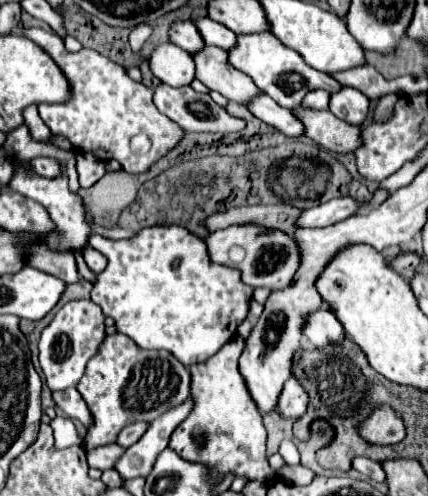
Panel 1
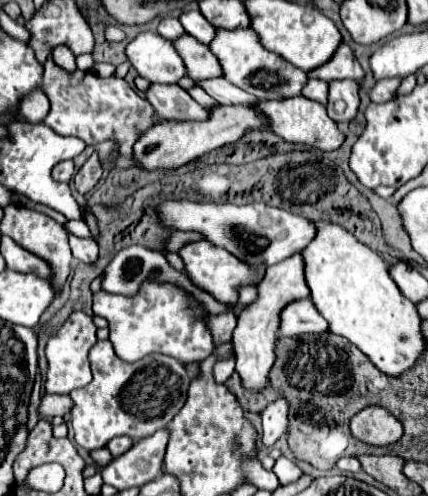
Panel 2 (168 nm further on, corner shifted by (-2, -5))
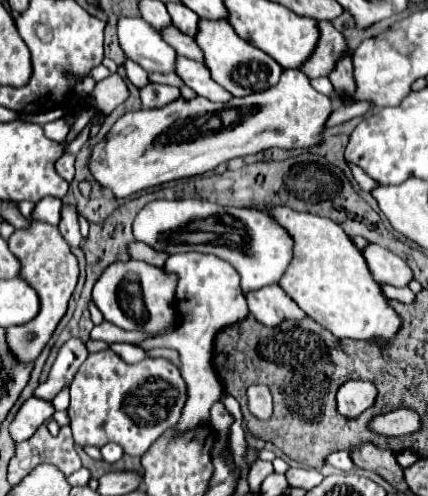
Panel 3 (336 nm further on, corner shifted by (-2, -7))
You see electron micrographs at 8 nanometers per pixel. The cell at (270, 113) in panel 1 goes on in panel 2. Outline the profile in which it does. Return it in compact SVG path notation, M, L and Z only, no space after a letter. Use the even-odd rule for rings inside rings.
M213 77L213 79L207 79L207 81L195 81L195 85L205 89L205 93L211 95L221 105L241 105L241 103L257 101L257 97L251 97L247 91L231 85L223 77Z

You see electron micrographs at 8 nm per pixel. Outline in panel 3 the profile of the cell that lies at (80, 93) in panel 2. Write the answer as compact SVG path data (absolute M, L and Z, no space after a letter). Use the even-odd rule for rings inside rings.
M61 117L61 119L57 119L57 121L47 123L43 129L45 129L45 135L47 135L49 139L53 139L53 141L63 141L63 139L67 137L67 133L69 133L69 123L67 123L65 117Z

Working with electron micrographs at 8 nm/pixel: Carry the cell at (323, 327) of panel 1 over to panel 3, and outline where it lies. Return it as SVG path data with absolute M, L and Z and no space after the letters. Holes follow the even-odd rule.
M267 285L249 293L247 305L255 319L267 327L277 327L283 321L299 321L307 317L279 285Z

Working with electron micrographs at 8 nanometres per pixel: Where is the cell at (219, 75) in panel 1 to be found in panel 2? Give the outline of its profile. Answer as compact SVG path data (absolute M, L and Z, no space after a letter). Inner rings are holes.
M181 35L173 41L177 53L181 55L187 75L195 81L207 79L207 77L221 77L221 69L219 63L215 61L215 55L207 49L207 45L195 41L195 37L191 35Z

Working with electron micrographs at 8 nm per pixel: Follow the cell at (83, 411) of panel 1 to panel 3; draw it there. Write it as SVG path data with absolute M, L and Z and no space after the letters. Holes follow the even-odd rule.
M27 399L23 403L23 407L19 409L15 421L11 423L11 437L19 443L19 441L25 441L29 439L35 429L39 425L43 425L45 421L49 421L55 413L55 407L51 401L45 401L45 399Z

